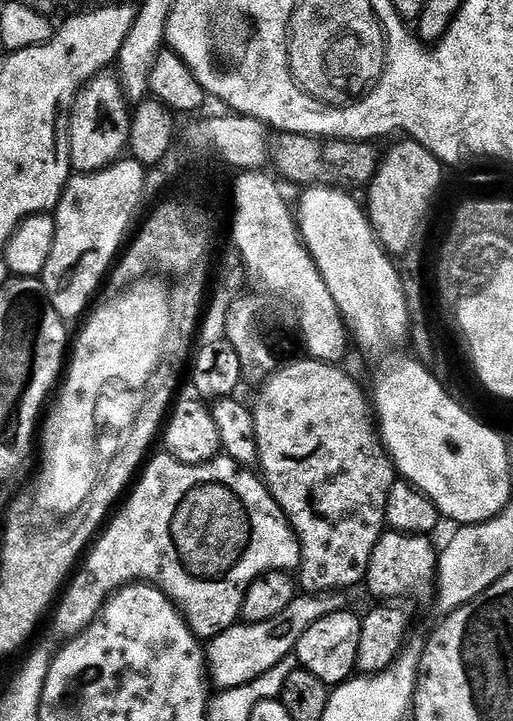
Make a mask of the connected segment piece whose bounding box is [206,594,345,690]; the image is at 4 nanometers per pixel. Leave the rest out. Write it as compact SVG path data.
M304 594L288 607L286 618L262 622L261 624L246 624L237 622L220 636L212 637L206 648L210 663L210 676L217 689L242 687L252 681L253 677L266 674L287 655L295 653L296 643L324 616L331 612L339 612L345 607L343 595L336 594Z

